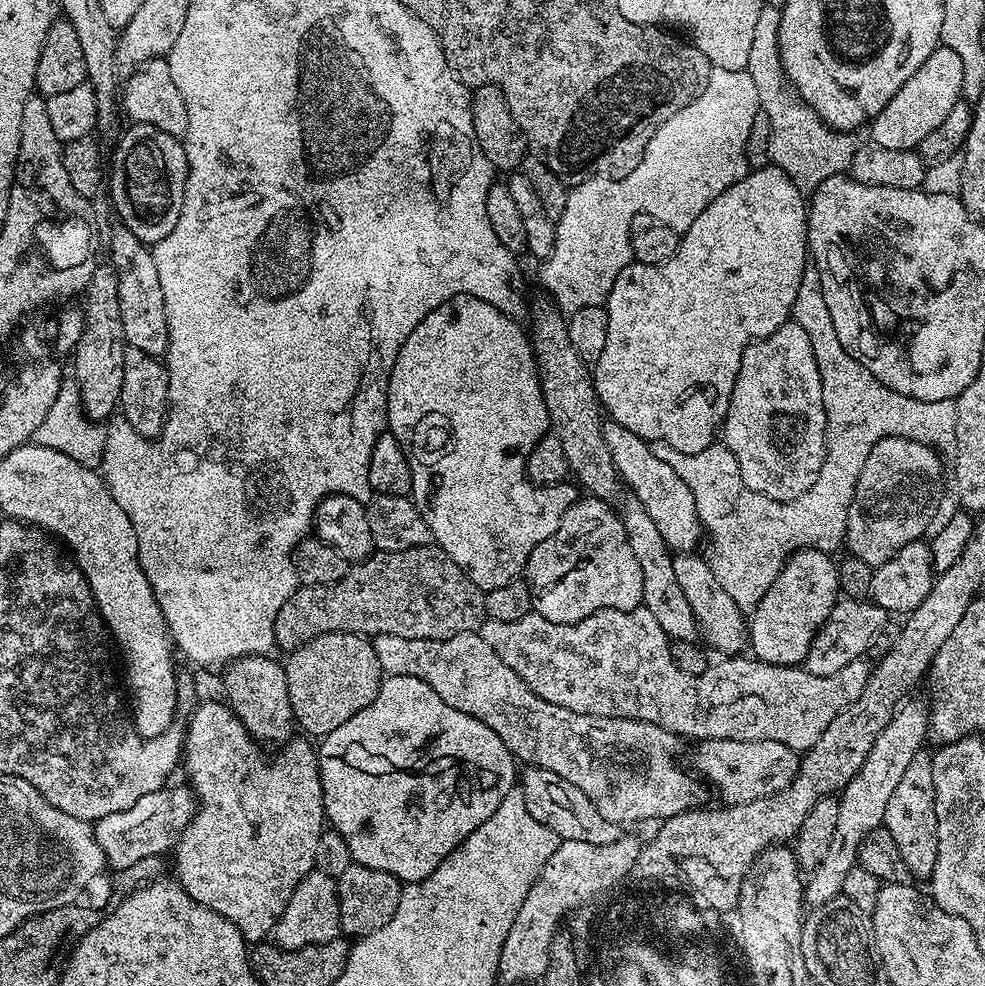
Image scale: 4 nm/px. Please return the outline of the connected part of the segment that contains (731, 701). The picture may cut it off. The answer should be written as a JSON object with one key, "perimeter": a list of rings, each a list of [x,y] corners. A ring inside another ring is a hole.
{"perimeter":[[[643,606],[631,608],[628,612],[626,610],[614,610],[613,608],[598,610],[593,616],[585,620],[579,620],[577,624],[555,624],[533,611],[514,622],[485,619],[484,623],[478,629],[478,635],[487,642],[490,650],[494,650],[494,654],[498,654],[498,658],[502,658],[502,662],[506,662],[506,666],[510,666],[510,670],[514,670],[514,674],[518,674],[518,678],[522,678],[522,682],[526,682],[526,686],[530,686],[530,690],[534,690],[534,694],[538,698],[542,698],[546,702],[554,702],[554,706],[566,706],[566,710],[574,710],[578,714],[634,718],[642,722],[654,722],[655,724],[662,725],[669,732],[676,733],[681,738],[696,736],[695,739],[697,741],[769,740],[770,742],[782,742],[794,749],[797,754],[803,754],[812,748],[814,742],[818,742],[818,738],[822,738],[822,730],[826,730],[826,726],[830,726],[830,722],[834,722],[834,718],[838,718],[838,714],[842,714],[842,710],[846,710],[846,706],[850,706],[850,702],[854,702],[858,698],[858,694],[862,694],[870,671],[869,665],[864,665],[865,661],[858,659],[850,662],[850,666],[842,666],[842,670],[838,674],[834,674],[833,676],[819,676],[818,674],[805,672],[803,667],[800,666],[767,664],[755,658],[743,660],[745,658],[743,655],[736,654],[731,658],[720,658],[717,664],[715,661],[714,666],[708,667],[703,676],[691,676],[690,674],[683,673],[675,665],[673,658],[671,658],[671,646],[668,635],[664,633],[662,626],[658,626],[657,620],[654,619],[654,614],[650,614],[650,610]]]}

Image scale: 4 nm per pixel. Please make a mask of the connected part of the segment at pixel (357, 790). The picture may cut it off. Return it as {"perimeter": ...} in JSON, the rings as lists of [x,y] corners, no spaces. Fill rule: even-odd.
{"perimeter":[[[388,676],[381,682],[377,697],[364,710],[359,710],[348,722],[343,722],[342,726],[338,726],[319,741],[318,755],[327,823],[340,836],[347,837],[352,842],[357,840],[364,847],[353,847],[351,859],[362,866],[370,866],[370,870],[382,870],[405,885],[417,884],[419,880],[425,880],[430,874],[434,874],[438,865],[463,842],[466,829],[482,826],[490,818],[490,814],[494,814],[498,806],[502,806],[502,798],[506,798],[506,794],[514,791],[518,784],[518,761],[490,726],[478,722],[478,718],[470,718],[470,714],[462,714],[462,710],[454,710],[454,706],[446,706],[446,702],[442,702],[442,698],[434,694],[426,681],[409,676]]]}

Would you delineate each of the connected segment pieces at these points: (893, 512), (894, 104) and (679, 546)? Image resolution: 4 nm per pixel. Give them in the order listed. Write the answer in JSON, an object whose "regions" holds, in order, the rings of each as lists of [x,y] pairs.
{"regions":[[[[887,436],[879,440],[870,450],[870,458],[866,458],[866,466],[862,466],[862,474],[856,483],[852,501],[848,507],[848,535],[846,548],[851,555],[870,565],[884,564],[902,546],[921,539],[930,525],[930,518],[934,518],[938,510],[940,497],[946,492],[944,486],[944,464],[941,453],[930,444],[923,444],[917,440],[907,440],[901,436]]],[[[937,47],[872,120],[868,128],[871,143],[885,146],[888,150],[917,149],[923,138],[940,126],[961,101],[964,80],[962,58],[950,47]]],[[[609,419],[604,425],[606,446],[610,446],[610,454],[614,458],[614,466],[620,471],[621,479],[630,487],[631,495],[642,502],[646,514],[658,526],[658,534],[672,549],[673,553],[690,552],[699,549],[702,544],[702,525],[700,515],[694,502],[694,494],[690,494],[690,486],[678,478],[678,470],[674,466],[666,466],[658,454],[651,450],[649,441],[640,440],[638,434],[630,434],[626,426]]]]}

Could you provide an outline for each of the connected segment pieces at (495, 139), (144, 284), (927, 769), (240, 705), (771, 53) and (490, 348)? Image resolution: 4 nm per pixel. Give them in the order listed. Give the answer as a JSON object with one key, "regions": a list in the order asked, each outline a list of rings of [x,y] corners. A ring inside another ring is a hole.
{"regions":[[[[493,84],[478,86],[472,93],[472,121],[474,122],[474,134],[478,138],[478,146],[482,154],[492,164],[493,169],[504,171],[504,174],[511,173],[521,167],[526,178],[530,178],[530,186],[534,186],[534,194],[538,194],[538,202],[542,202],[542,210],[551,220],[560,220],[562,210],[566,210],[566,198],[568,188],[565,181],[550,166],[546,166],[537,156],[526,153],[529,151],[528,141],[524,139],[518,122],[514,122],[514,114],[510,114],[510,102],[506,102],[506,94]]],[[[123,226],[112,232],[112,257],[110,263],[118,278],[118,310],[122,310],[122,330],[125,341],[147,356],[163,357],[168,350],[166,306],[162,298],[162,282],[158,278],[158,266],[154,266],[151,247],[130,234]]],[[[921,750],[918,754],[914,754],[913,760],[910,761],[910,766],[906,766],[906,771],[902,773],[898,787],[895,788],[893,796],[890,797],[890,806],[886,806],[883,822],[883,827],[890,830],[890,835],[894,838],[894,842],[898,842],[898,850],[902,853],[902,860],[906,862],[909,873],[913,877],[931,877],[934,864],[938,862],[938,818],[934,810],[935,801],[932,758],[927,751]]],[[[252,655],[231,661],[224,670],[222,679],[229,708],[239,718],[241,724],[253,739],[266,742],[287,741],[294,730],[290,696],[286,685],[283,665],[273,657]]],[[[765,3],[754,25],[747,72],[758,90],[760,111],[770,118],[771,163],[781,168],[801,190],[815,190],[826,178],[847,173],[858,147],[851,132],[832,128],[806,103],[788,82],[780,61],[780,8]]],[[[477,296],[450,298],[446,302],[442,302],[442,306],[430,310],[430,314],[426,314],[426,318],[422,318],[422,322],[418,322],[418,326],[414,326],[410,338],[406,338],[406,342],[402,342],[394,366],[388,375],[386,428],[387,431],[394,434],[394,438],[398,438],[398,442],[406,454],[406,462],[410,466],[412,475],[410,499],[415,502],[416,509],[422,514],[426,526],[430,526],[433,541],[445,554],[454,558],[454,562],[458,562],[458,566],[462,566],[466,578],[470,578],[470,582],[474,582],[474,586],[478,586],[483,593],[506,586],[507,583],[517,579],[523,573],[524,567],[528,565],[528,559],[534,546],[538,546],[538,542],[550,538],[550,534],[554,534],[554,530],[558,530],[558,522],[562,522],[566,510],[570,510],[570,506],[575,504],[578,499],[578,488],[575,483],[565,482],[541,486],[533,484],[528,479],[526,458],[534,445],[549,431],[550,425],[546,402],[542,398],[540,389],[536,356],[532,353],[531,347],[526,346],[530,336],[525,329],[523,332],[516,323],[517,321],[513,317],[499,312],[494,306],[490,306],[490,302],[482,302],[482,298]],[[452,408],[456,411],[456,480],[452,480]]]]}

